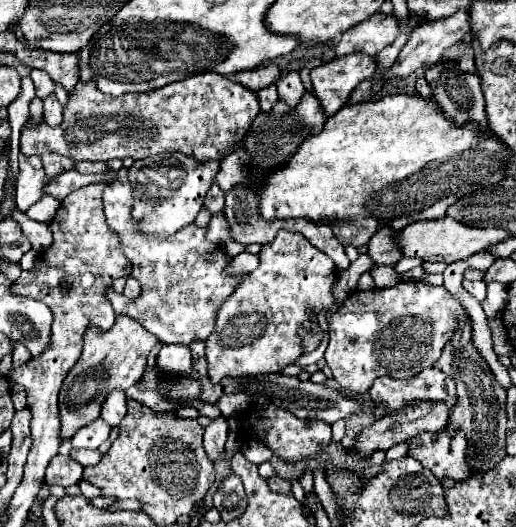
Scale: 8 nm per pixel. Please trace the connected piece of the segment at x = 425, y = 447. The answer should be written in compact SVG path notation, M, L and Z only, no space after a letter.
M447 429L437 435L417 435L409 441L409 447L409 455L439 479L451 477L453 481L463 481L471 475L465 463L465 435L461 435L461 431L457 431L455 437L449 437Z

